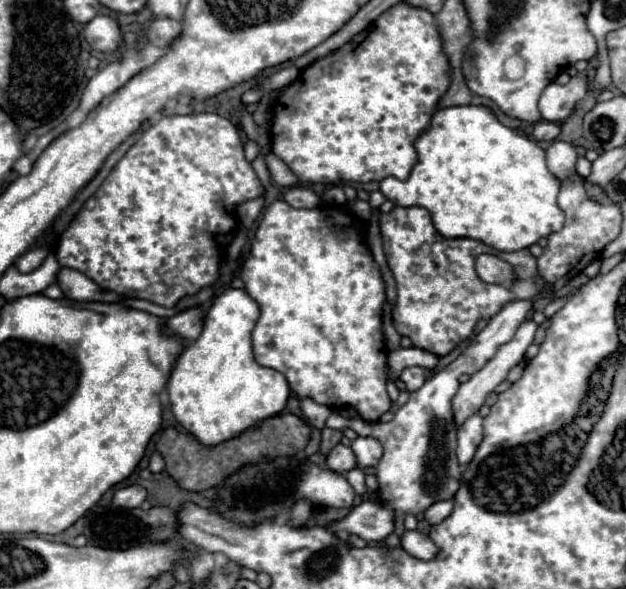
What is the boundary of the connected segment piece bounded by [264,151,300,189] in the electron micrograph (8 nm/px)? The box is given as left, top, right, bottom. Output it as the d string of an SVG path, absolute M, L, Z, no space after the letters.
M272 151L264 153L264 161L266 161L266 167L268 167L268 171L270 171L270 175L272 175L272 181L274 181L276 185L286 187L286 189L300 185L298 177L292 173L292 169L290 169L280 157L276 157Z

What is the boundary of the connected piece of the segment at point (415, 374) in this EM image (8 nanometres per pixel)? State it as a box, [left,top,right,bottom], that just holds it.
[400,367,426,391]

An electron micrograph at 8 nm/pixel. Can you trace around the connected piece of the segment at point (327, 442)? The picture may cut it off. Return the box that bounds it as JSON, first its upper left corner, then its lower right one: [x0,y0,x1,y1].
[320,427,342,455]

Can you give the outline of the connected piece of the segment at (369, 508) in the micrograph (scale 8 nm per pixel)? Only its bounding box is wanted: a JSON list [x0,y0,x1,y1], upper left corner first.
[328,501,396,541]

